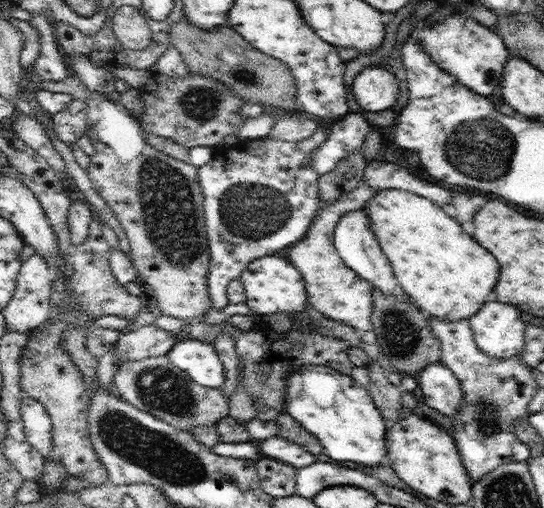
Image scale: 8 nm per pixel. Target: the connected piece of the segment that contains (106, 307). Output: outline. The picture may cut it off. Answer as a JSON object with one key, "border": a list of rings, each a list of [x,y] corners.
{"border":[[[93,216],[93,220],[89,222],[87,240],[79,246],[74,246],[67,255],[67,261],[73,267],[73,275],[69,276],[68,282],[71,293],[67,297],[68,305],[65,310],[70,309],[72,305],[80,305],[84,313],[93,317],[94,320],[105,315],[119,315],[135,320],[140,314],[141,298],[130,295],[125,290],[125,286],[119,285],[119,281],[115,279],[109,265],[109,251],[112,247],[102,238],[102,224],[99,217]]]}

